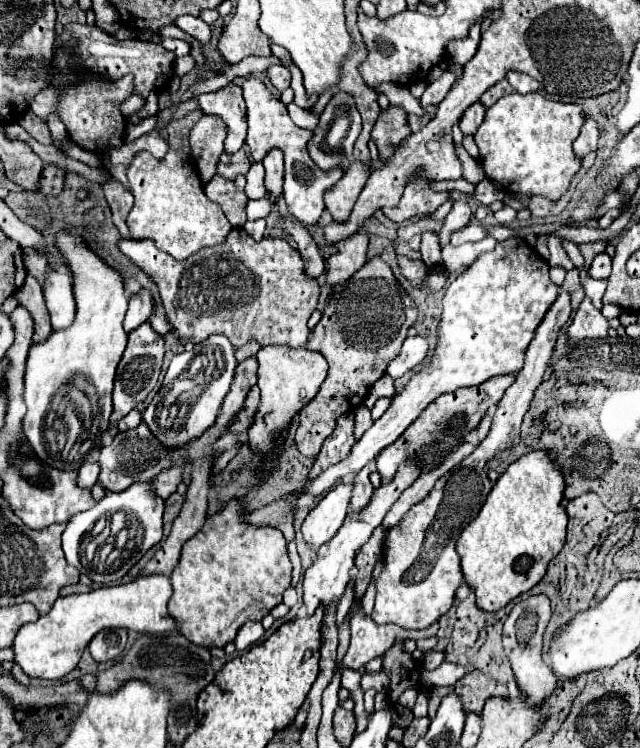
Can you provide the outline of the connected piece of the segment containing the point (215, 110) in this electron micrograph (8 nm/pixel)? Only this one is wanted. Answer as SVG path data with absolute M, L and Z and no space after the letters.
M235 83L225 85L217 93L199 95L199 107L203 115L217 115L227 125L225 153L237 153L245 145L247 135L247 115L241 97L241 87Z

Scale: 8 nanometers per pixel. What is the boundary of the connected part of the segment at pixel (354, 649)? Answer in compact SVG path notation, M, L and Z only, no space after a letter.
M361 607L355 609L351 617L351 645L343 657L343 667L359 671L371 659L383 655L397 637L433 637L439 629L439 623L423 631L407 631L399 625L377 625L371 617L365 617Z

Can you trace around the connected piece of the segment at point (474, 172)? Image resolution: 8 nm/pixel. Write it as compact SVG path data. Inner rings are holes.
M455 145L455 155L459 157L459 161L461 161L461 165L463 165L463 179L465 179L465 181L477 185L479 181L485 179L485 173L483 173L479 161L475 161L461 145Z

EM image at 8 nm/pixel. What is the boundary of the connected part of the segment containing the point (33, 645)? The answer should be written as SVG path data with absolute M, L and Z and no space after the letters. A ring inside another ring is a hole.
M141 575L131 583L107 585L101 589L93 589L85 595L59 597L47 615L19 629L13 641L13 661L33 679L57 681L77 667L83 649L101 629L123 627L153 635L175 631L177 623L167 613L167 601L171 593L173 589L167 577Z

